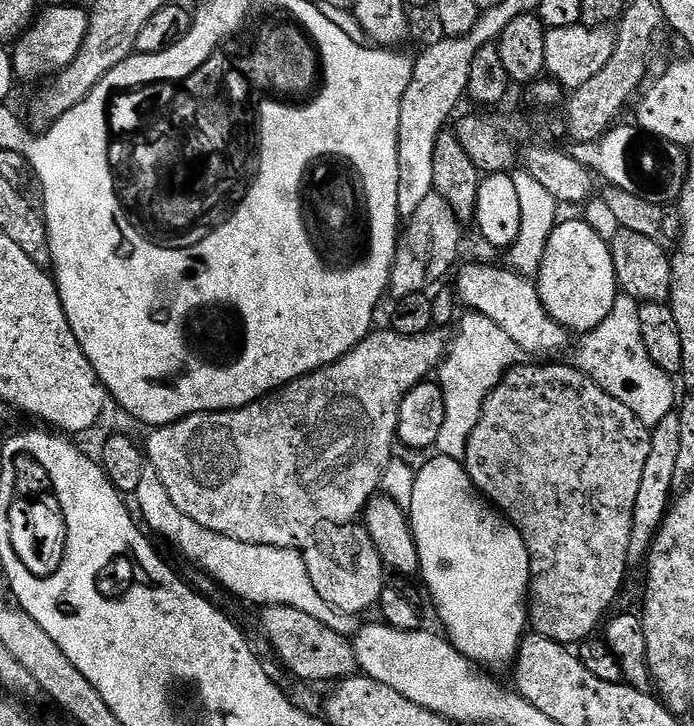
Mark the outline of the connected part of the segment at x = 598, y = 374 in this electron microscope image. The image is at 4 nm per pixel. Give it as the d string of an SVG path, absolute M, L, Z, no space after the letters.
M617 295L616 305L593 332L583 333L584 340L584 364L583 371L587 372L606 394L610 394L618 402L622 402L631 412L634 412L646 425L655 426L662 422L662 418L673 415L676 404L676 388L672 385L673 377L664 372L650 358L646 350L646 342L642 338L642 326L640 325L640 304L631 296Z

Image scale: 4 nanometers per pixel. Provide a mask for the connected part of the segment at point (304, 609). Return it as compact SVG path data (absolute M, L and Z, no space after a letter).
M167 498L150 501L144 508L144 520L143 523L145 525L148 523L158 535L165 536L168 540L177 540L180 543L180 552L186 559L194 560L220 580L222 585L228 586L236 595L242 596L250 603L293 608L302 614L310 614L310 618L323 624L333 623L334 609L315 590L311 582L313 569L304 561L300 548L279 548L238 542L226 534L200 526L189 516L183 516Z

